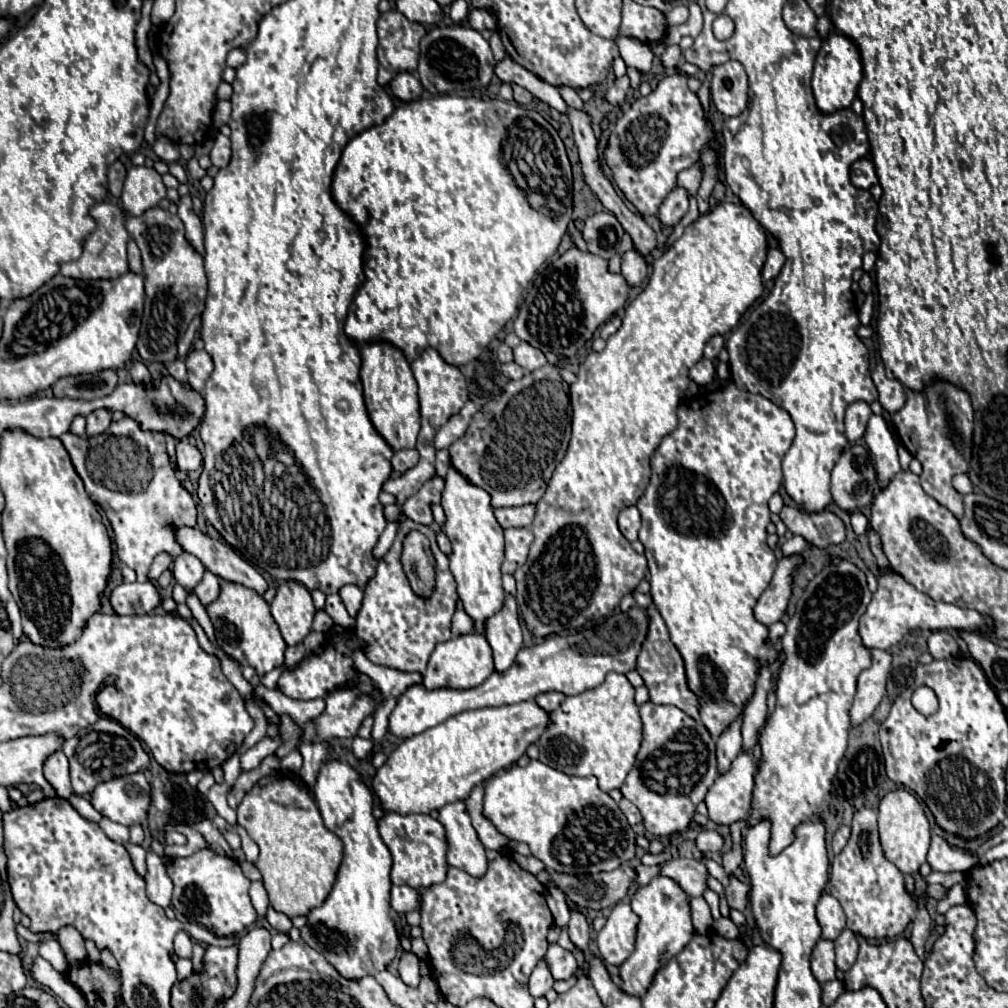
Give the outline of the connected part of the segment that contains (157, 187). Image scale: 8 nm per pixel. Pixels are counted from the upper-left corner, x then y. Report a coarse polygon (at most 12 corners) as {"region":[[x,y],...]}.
{"region":[[131,167],[123,209],[143,215],[167,189],[153,167]]}

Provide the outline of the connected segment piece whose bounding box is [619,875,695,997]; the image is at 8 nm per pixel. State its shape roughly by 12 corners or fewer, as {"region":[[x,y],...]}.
{"region":[[657,875],[631,899],[637,943],[619,967],[643,997],[693,937],[689,895]]}

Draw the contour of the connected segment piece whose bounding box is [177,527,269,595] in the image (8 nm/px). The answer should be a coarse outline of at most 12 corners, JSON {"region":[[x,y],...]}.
{"region":[[199,529],[177,541],[225,581],[263,595],[267,581],[239,552]]}

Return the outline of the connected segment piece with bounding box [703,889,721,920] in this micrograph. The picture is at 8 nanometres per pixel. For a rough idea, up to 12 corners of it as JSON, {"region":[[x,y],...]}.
{"region":[[707,889],[703,896],[715,920],[721,917],[717,893]]}

